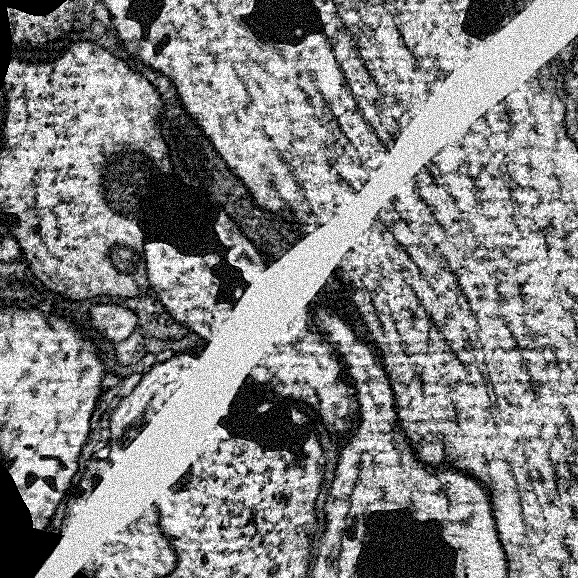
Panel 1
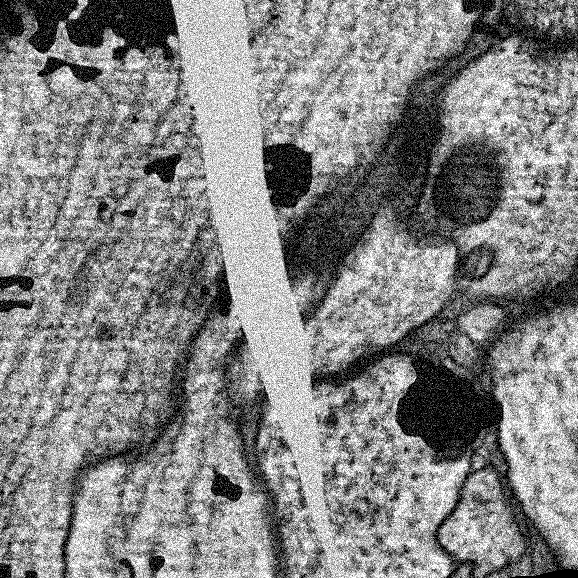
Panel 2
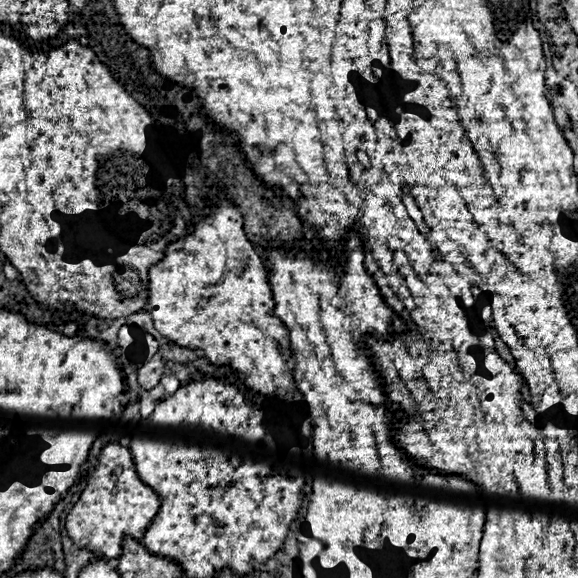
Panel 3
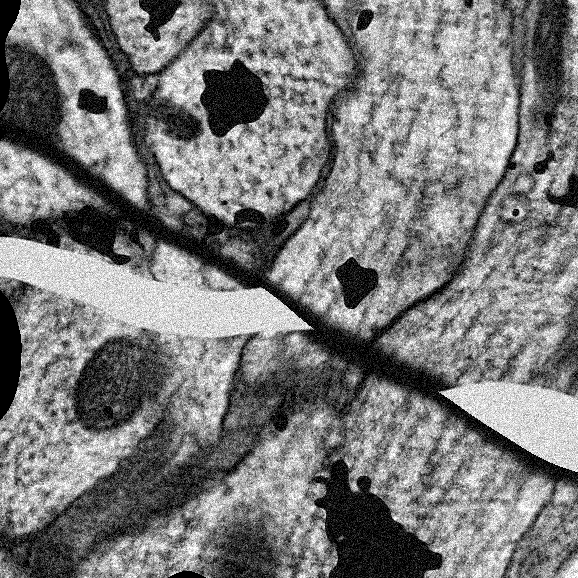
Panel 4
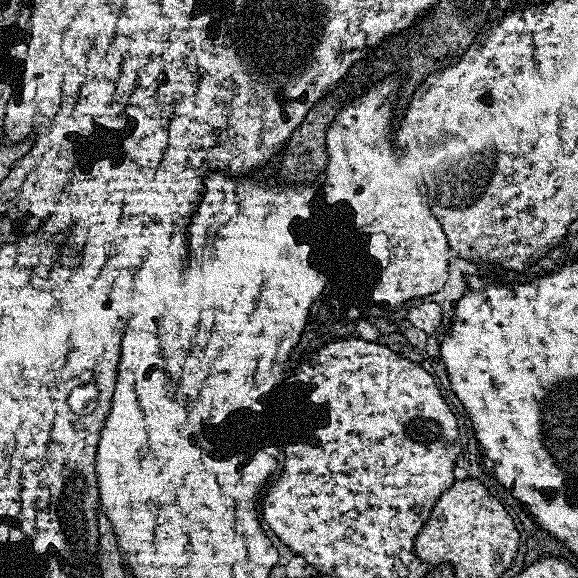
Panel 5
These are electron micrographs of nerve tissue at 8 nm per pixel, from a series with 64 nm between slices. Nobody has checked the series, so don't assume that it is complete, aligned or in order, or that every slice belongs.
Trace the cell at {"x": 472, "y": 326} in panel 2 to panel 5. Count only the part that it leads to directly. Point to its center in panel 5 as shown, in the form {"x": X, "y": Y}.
{"x": 427, "y": 317}

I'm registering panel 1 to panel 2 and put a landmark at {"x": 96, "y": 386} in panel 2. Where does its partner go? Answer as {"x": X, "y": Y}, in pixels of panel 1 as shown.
{"x": 478, "y": 396}

